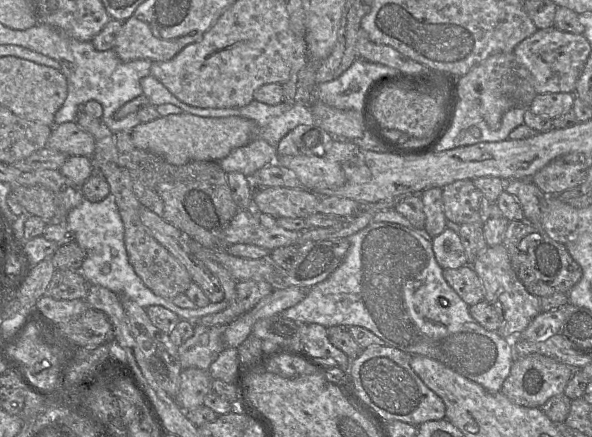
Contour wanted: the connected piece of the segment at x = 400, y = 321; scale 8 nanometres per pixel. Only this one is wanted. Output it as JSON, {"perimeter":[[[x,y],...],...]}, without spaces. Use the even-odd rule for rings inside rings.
{"perimeter":[[[372,222],[364,229],[353,234],[348,239],[350,241],[350,249],[341,265],[324,281],[316,284],[310,290],[308,295],[297,305],[285,310],[283,317],[295,321],[297,324],[316,323],[326,328],[332,326],[360,326],[364,327],[379,338],[381,338],[386,345],[397,348],[411,355],[422,355],[435,359],[458,374],[466,377],[482,385],[489,392],[500,392],[502,385],[508,377],[512,364],[515,361],[515,353],[512,345],[512,339],[503,338],[497,331],[488,331],[484,329],[470,314],[470,306],[455,292],[455,290],[448,284],[443,277],[443,268],[438,264],[432,247],[432,239],[422,229],[408,228],[398,223],[392,222]],[[445,298],[448,305],[443,307],[440,299]]]}

